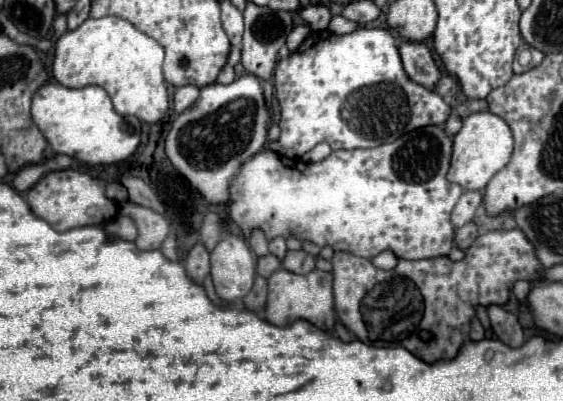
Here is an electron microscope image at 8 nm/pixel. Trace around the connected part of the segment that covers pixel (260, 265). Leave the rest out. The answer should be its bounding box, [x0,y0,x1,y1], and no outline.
[257,255,281,277]

